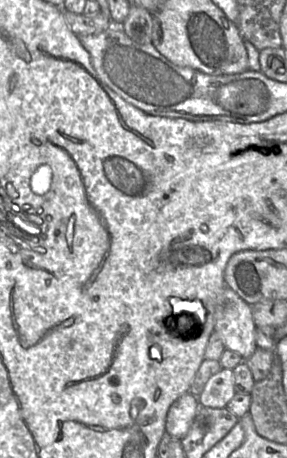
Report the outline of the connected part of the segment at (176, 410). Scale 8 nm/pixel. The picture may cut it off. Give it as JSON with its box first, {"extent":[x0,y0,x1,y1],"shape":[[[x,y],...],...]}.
{"extent":[166,392,199,440],"shape":[[[187,392],[169,408],[166,420],[167,438],[182,440],[189,432],[199,409],[197,396]]]}

